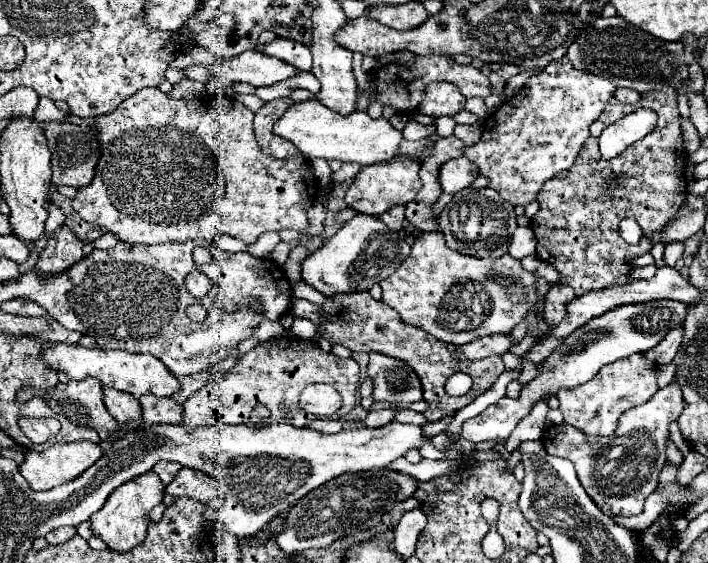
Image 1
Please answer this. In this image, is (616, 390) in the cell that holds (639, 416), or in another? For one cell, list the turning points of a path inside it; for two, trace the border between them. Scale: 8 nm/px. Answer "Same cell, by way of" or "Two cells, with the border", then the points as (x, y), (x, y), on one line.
Two cells, with the border (564, 424), (575, 427), (575, 429), (582, 431), (585, 435), (613, 436), (618, 427), (619, 419), (629, 409), (649, 401), (660, 388)

